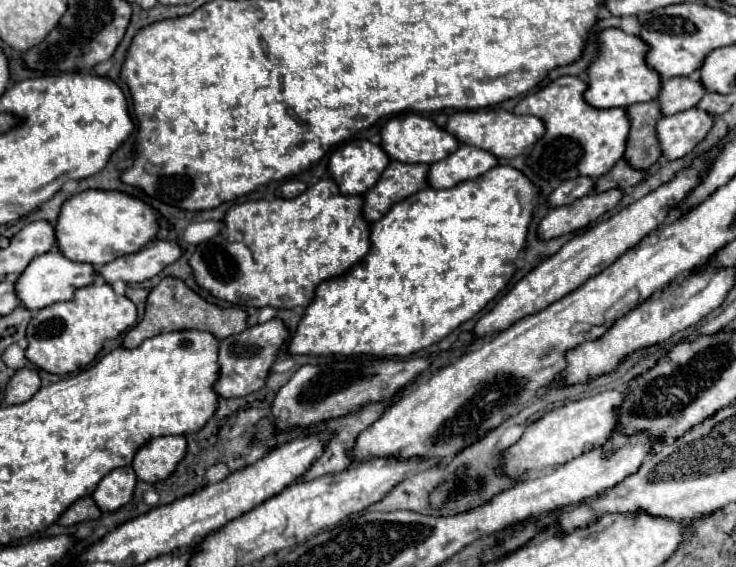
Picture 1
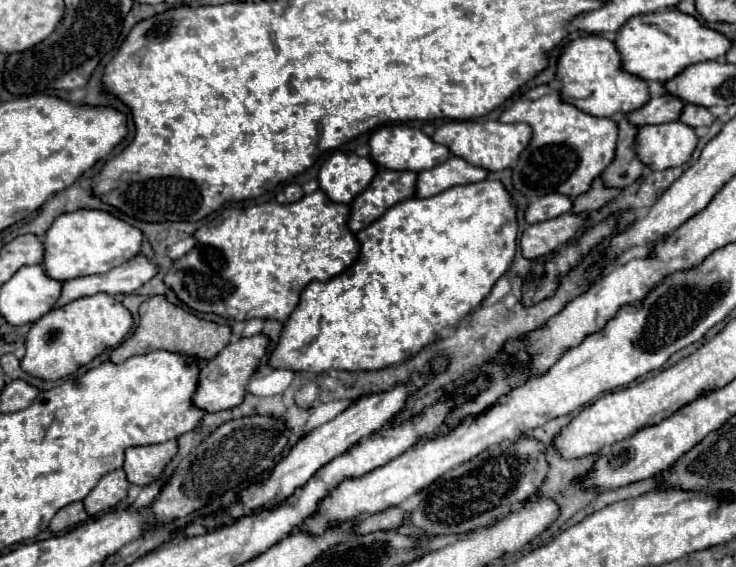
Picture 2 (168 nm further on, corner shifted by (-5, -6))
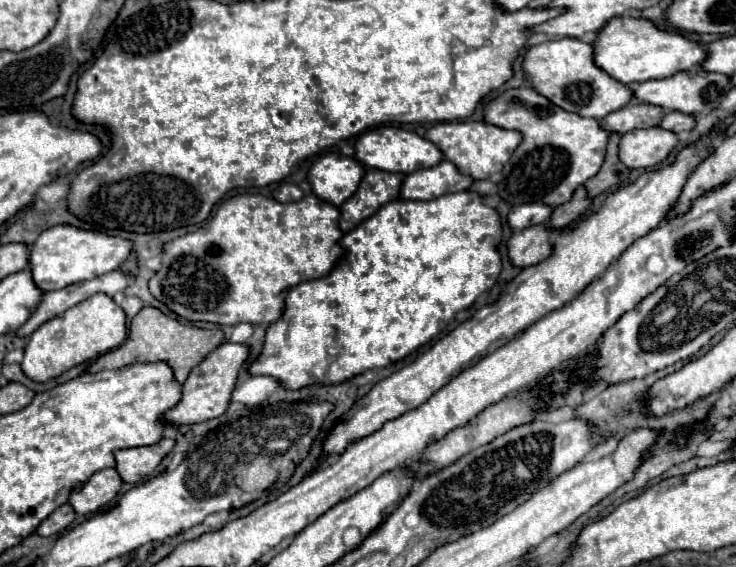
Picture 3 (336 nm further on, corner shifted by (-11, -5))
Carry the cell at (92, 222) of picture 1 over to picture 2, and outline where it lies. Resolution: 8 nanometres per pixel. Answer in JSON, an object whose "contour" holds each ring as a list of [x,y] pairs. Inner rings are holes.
{"contour":[[[80,209],[56,217],[52,227],[46,231],[42,245],[44,245],[44,265],[42,265],[44,273],[50,279],[66,281],[84,275],[106,273],[112,267],[130,261],[134,255],[140,253],[142,233],[136,227],[112,217],[106,211]]]}

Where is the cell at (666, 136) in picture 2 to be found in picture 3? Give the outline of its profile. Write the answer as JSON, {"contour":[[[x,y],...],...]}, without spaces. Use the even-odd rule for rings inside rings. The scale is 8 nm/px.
{"contour":[[[660,126],[646,128],[646,130],[632,130],[622,136],[620,140],[620,160],[628,168],[656,168],[660,162],[666,160],[666,156],[678,146],[678,136],[672,134],[672,130],[660,130]]]}

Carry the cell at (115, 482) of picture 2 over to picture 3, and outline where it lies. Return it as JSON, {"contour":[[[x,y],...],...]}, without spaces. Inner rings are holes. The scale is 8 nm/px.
{"contour":[[[106,468],[96,472],[80,492],[72,492],[70,504],[78,514],[96,512],[100,506],[106,506],[122,488],[122,478],[116,468]]]}

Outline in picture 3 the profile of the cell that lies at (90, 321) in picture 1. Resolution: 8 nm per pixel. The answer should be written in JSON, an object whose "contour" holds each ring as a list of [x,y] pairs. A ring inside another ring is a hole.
{"contour":[[[94,294],[92,298],[68,308],[64,314],[42,324],[26,342],[26,352],[22,360],[22,372],[34,380],[44,382],[56,378],[62,372],[98,358],[108,350],[120,346],[126,338],[126,314],[124,310],[106,294]]]}

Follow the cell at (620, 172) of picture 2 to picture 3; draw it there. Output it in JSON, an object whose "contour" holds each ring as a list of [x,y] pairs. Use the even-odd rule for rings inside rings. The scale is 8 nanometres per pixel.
{"contour":[[[610,134],[610,142],[608,142],[608,152],[606,152],[606,160],[600,168],[600,172],[596,176],[592,176],[584,188],[588,190],[588,194],[594,198],[610,188],[620,186],[624,180],[628,180],[630,170],[628,166],[624,166],[618,158],[618,144],[620,144],[620,134]]]}

